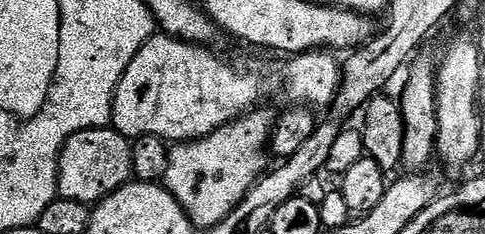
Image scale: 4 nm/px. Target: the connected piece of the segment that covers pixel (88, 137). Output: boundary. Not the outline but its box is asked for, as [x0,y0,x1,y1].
[57,127,133,205]

